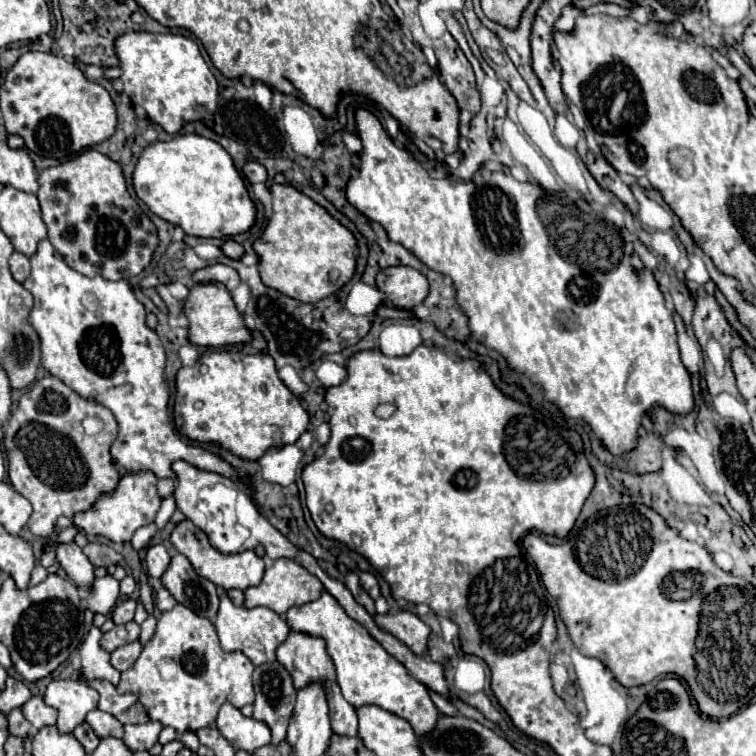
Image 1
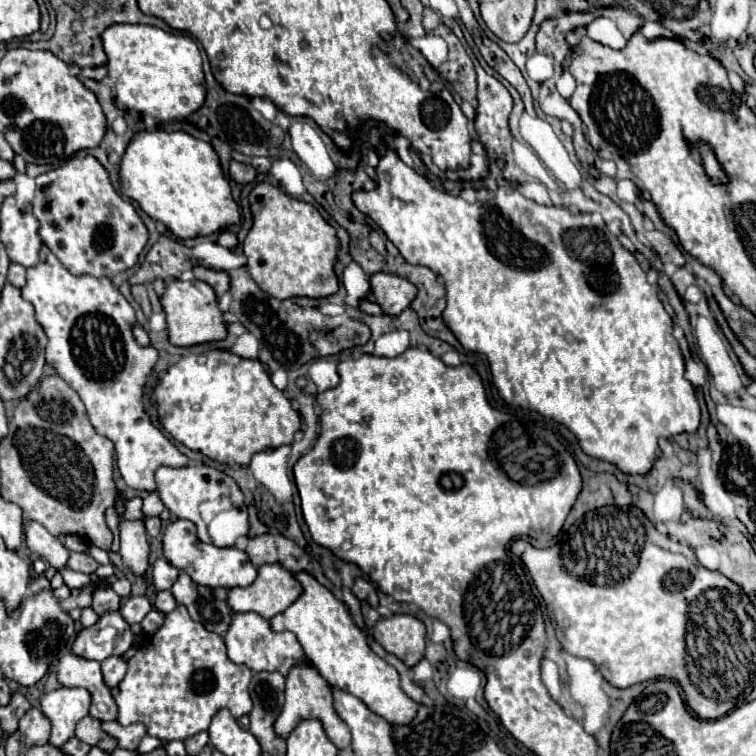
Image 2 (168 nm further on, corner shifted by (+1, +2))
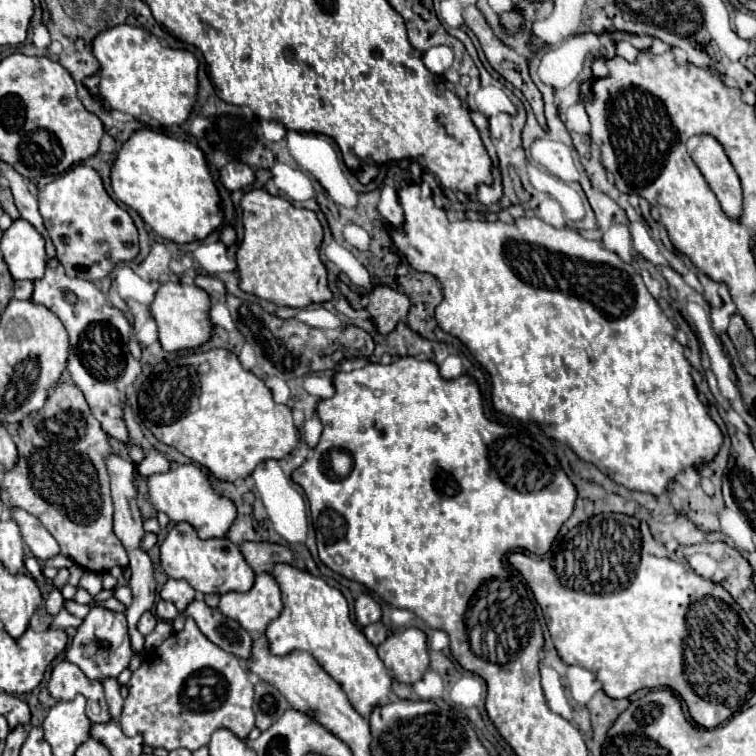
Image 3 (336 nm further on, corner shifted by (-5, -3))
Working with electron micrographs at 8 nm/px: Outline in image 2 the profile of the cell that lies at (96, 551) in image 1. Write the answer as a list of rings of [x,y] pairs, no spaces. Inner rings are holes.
[[[73,552],[69,556],[69,564],[67,564],[71,570],[77,570],[77,572],[85,572],[85,574],[93,574],[97,568],[99,568],[99,562],[89,554],[89,552]]]

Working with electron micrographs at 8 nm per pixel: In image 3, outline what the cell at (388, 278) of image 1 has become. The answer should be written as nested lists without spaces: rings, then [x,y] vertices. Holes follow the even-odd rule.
[[[377,285],[369,293],[369,303],[365,309],[371,315],[375,329],[385,335],[385,333],[391,333],[395,329],[395,325],[405,319],[409,305],[411,303],[403,293]]]

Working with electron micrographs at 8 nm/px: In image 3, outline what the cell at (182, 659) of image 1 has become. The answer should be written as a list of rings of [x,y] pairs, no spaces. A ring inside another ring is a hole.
[[[191,617],[185,621],[185,629],[181,633],[173,633],[167,641],[163,641],[157,651],[151,651],[141,667],[131,675],[131,681],[127,683],[129,695],[125,699],[123,715],[119,719],[119,725],[125,735],[143,735],[143,745],[149,745],[151,749],[165,749],[173,751],[179,747],[185,747],[189,751],[195,751],[199,747],[205,747],[209,743],[209,737],[217,729],[229,729],[239,739],[247,739],[251,729],[255,727],[255,715],[253,715],[253,685],[247,679],[247,673],[243,669],[243,663],[233,657],[231,653],[223,651],[215,643],[211,643],[195,625]]]

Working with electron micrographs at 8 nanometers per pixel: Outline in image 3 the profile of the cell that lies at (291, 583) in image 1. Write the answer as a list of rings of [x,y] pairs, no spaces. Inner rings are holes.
[[[259,573],[249,591],[223,593],[217,609],[225,617],[235,619],[245,631],[263,633],[265,627],[279,617],[283,601],[275,579],[269,573]]]

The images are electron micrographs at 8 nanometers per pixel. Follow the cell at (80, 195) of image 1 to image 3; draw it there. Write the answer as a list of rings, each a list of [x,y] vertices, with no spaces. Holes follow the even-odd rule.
[[[77,165],[39,191],[39,213],[69,277],[99,281],[119,261],[131,261],[139,253],[139,235],[129,213],[103,189],[95,169]]]

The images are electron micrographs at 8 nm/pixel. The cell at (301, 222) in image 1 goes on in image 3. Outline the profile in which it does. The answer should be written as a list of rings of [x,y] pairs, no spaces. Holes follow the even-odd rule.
[[[253,189],[241,199],[243,241],[237,247],[237,275],[245,293],[283,307],[307,307],[331,299],[327,269],[319,259],[323,227],[309,209],[297,209],[287,199]]]

